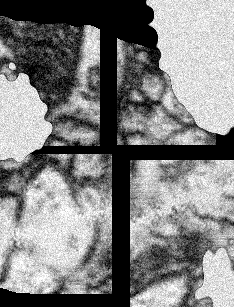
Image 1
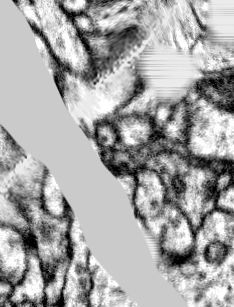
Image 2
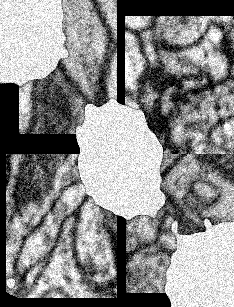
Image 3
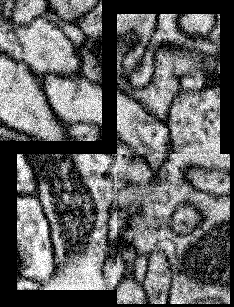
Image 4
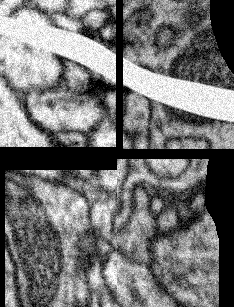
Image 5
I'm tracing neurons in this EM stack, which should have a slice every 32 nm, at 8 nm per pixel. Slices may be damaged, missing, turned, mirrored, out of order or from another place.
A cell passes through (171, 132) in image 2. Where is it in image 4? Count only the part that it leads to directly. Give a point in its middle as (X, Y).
(156, 285)

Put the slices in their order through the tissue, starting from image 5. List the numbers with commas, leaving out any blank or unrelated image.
5, 4, 3, 1, 2

